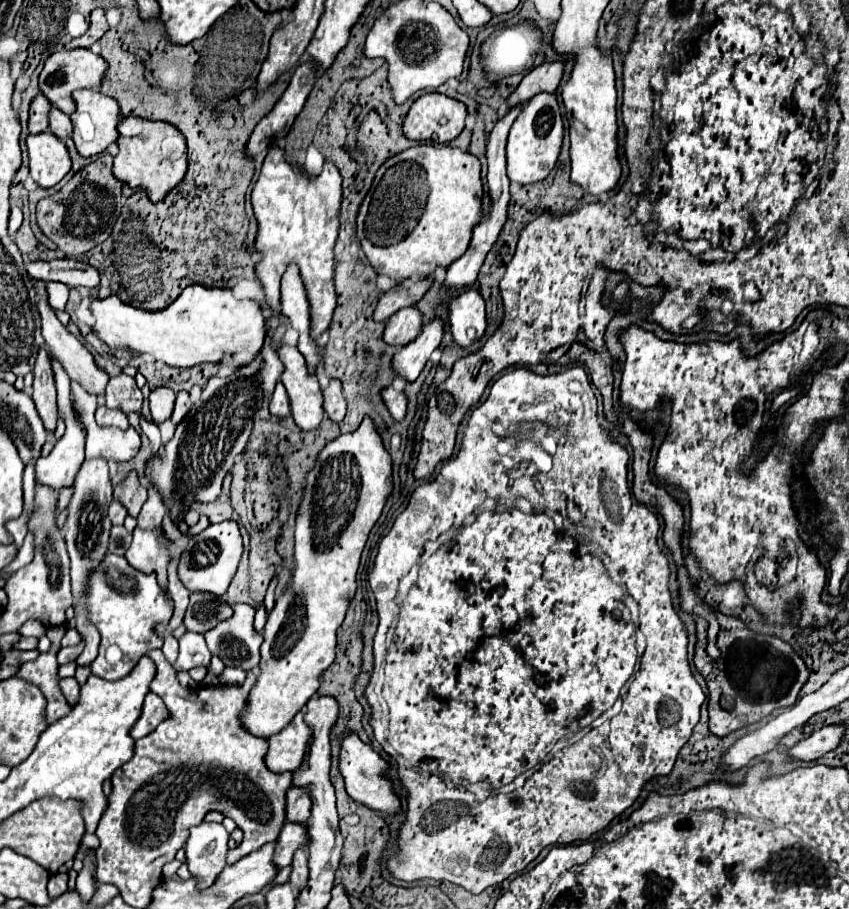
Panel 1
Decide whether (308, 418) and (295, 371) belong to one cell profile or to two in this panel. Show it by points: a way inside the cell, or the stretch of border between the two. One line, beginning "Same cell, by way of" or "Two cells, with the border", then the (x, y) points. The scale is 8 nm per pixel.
Same cell, by way of (303, 395)

